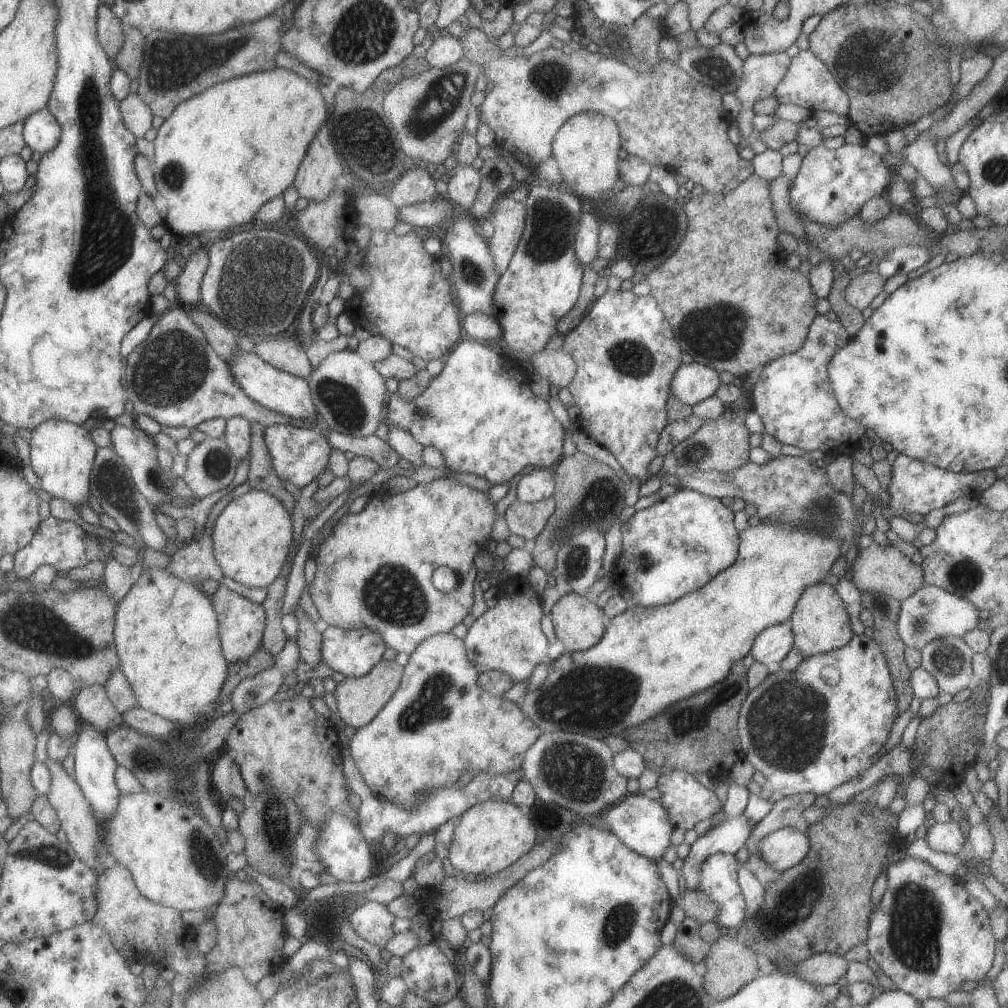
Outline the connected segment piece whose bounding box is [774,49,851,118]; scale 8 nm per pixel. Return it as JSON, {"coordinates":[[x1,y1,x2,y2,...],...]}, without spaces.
{"coordinates":[[810,49,801,50,797,56,791,58,786,76,778,83,774,96,779,103,803,106,812,114,830,111,849,118,849,94,838,84,837,78,834,78,826,64]]}

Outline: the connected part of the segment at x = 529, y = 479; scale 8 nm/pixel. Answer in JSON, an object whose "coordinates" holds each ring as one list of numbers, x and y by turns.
{"coordinates":[[535,468,527,475,523,475,516,486,517,500,533,503,553,496,555,491,555,472]]}

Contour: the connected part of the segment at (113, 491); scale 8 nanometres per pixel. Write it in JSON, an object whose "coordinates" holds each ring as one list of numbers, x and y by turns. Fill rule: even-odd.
{"coordinates":[[113,447,97,448,91,470,91,495,97,498,103,512,114,518,120,530,128,533,136,542,146,544,146,547,163,551,168,538,156,522,153,504,150,504,146,497,138,492,129,472,124,460]]}

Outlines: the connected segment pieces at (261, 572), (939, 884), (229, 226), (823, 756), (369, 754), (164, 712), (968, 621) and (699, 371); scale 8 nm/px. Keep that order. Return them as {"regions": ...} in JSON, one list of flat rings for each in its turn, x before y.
{"regions":[[[251,489,246,494,234,497,215,520,213,528,213,551,226,577,245,587,268,587,284,568,288,550,292,546,292,518,289,510,271,494]],[[906,855,886,866,887,889,871,911,867,947,893,984,919,1001,928,998,944,999,959,991,968,980,982,981,994,962,996,939,990,927,990,915,983,904,975,899,953,876,935,869,927,860]],[[278,66,270,70,219,82,200,94,181,102,174,109,174,112,165,119,153,142,155,153,153,154,152,169,157,190,166,198,168,213,164,219,167,228,172,230,174,234,188,238,190,234,202,234,202,232,212,232,212,230,233,232,236,231,237,227,244,226,244,224,255,224,255,214,260,210,260,207,269,200,282,195,286,188,294,184,295,176,310,143,314,140,315,134,320,130,323,123,328,122,329,115,324,95,320,92,317,83,311,83,307,78,301,77,290,69]],[[864,634,854,635,846,646,805,658,796,667,794,672,786,669,776,669,774,667,769,675,756,688,753,688,749,692,749,695,742,703,740,722,738,722,740,724,739,740,743,746,742,754,744,758,748,759,754,765,755,770,760,770,766,776,768,787,780,796,791,797,799,795,800,793,810,793,816,796,819,794,828,795,837,786,852,780,852,778,856,778,856,776,860,776,872,764,878,762,881,758,880,752,882,752,884,744,890,738,892,724,894,724,894,720,900,715,897,708,897,692,893,685,893,678,887,665,885,654,882,652,880,645,872,637]],[[452,632,429,636,416,647,416,650,409,656,408,663,403,667,402,680,393,697,382,707,382,710,372,719,370,724,357,729,353,737,348,741,352,758,369,789,375,795,396,805,403,806,404,809,414,809,419,803,425,801,425,793,428,790,434,787,449,787,460,780,467,771,472,772,474,775,479,772,497,775,522,769,525,752,540,738,542,731,524,714,519,702,486,692,478,682,480,673,473,665,473,661,469,659,465,642]],[[154,567,148,571,143,571,138,579,138,582,131,586,130,592,120,601,117,606,117,613,115,616,115,645,117,646,117,655,120,657,120,666,122,672,126,675,128,682,130,682,132,690,136,695,137,704,142,708,155,712,162,718,171,720,173,723,181,724,186,728,192,728,199,722,204,723,203,709,209,704,212,704,220,696,220,690,226,682,228,674,228,661,225,659,221,640,219,635,219,622,211,597,201,588,192,583,182,582,179,578,172,576,166,569]],[[923,586,914,593,914,596,909,596,906,600,901,601,897,629,907,647,921,650,926,643,934,639,950,635,963,638,969,630,981,627,983,621,978,612,980,609,968,598,952,594,939,586]],[[696,362,682,364,671,380,671,394,692,407,714,396,720,385,720,373,717,370]]]}

